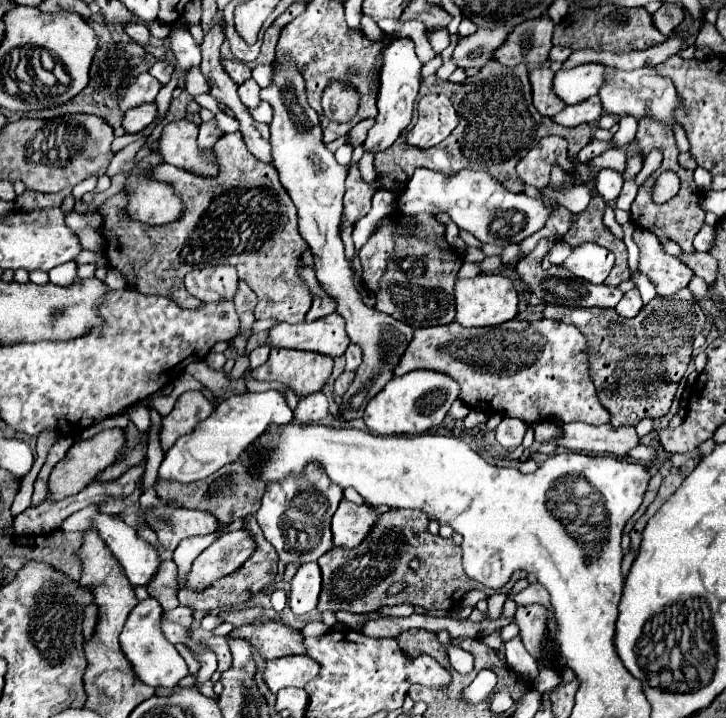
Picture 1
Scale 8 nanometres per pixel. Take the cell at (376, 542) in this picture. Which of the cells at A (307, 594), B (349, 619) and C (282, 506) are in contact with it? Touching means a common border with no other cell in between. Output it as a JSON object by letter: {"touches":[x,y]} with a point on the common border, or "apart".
{"A":{"touches":[321,583]},"B":{"touches":[347,611]},"C":{"touches":[325,553]}}

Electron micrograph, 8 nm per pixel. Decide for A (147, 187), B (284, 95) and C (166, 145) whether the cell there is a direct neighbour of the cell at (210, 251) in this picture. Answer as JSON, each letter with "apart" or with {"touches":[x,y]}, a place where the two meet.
{"A":{"touches":[161,181]},"B":{"touches":[293,203]},"C":{"touches":[194,171]}}

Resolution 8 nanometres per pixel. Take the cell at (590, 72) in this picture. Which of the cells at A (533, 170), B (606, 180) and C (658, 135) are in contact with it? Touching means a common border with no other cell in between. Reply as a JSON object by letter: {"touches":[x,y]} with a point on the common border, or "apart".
{"A":"apart","B":"apart","C":"apart"}

